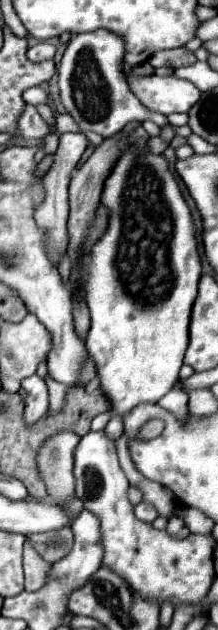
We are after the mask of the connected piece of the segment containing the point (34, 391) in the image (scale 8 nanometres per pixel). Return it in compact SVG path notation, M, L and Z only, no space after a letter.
M31 375L31 377L23 379L21 385L27 391L27 399L25 399L25 421L27 423L35 423L43 413L47 413L47 407L49 407L47 385L37 375Z

